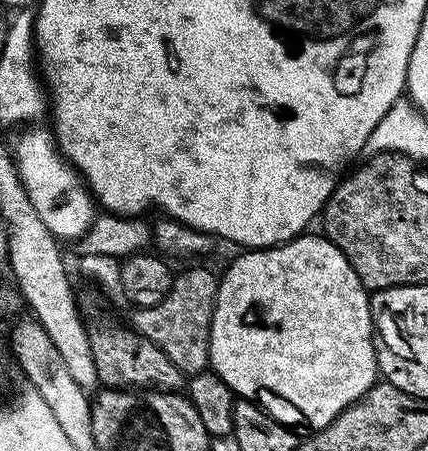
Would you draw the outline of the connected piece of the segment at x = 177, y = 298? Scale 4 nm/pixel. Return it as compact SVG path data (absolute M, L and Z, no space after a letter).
M185 269L178 277L176 274L172 278L169 292L159 303L138 308L131 321L132 328L136 329L139 335L151 339L151 343L155 343L155 347L159 347L159 351L163 351L163 355L167 355L167 359L171 359L171 363L175 363L175 367L179 367L182 374L204 373L209 365L209 336L218 280L218 274L213 274L209 269Z

